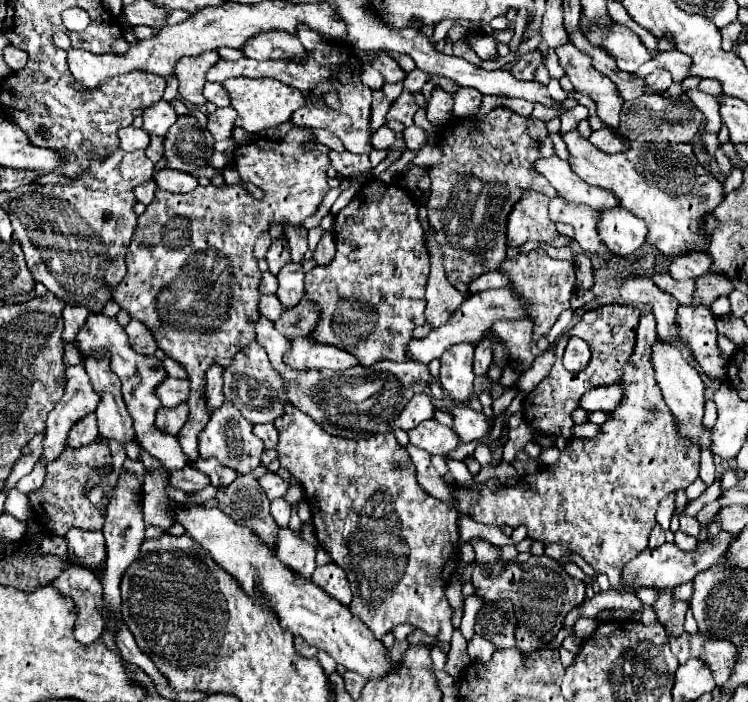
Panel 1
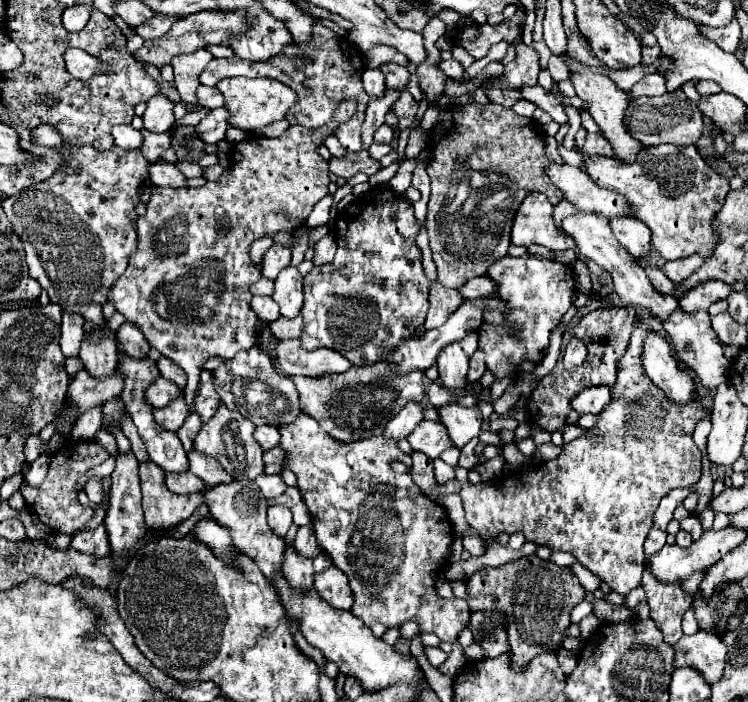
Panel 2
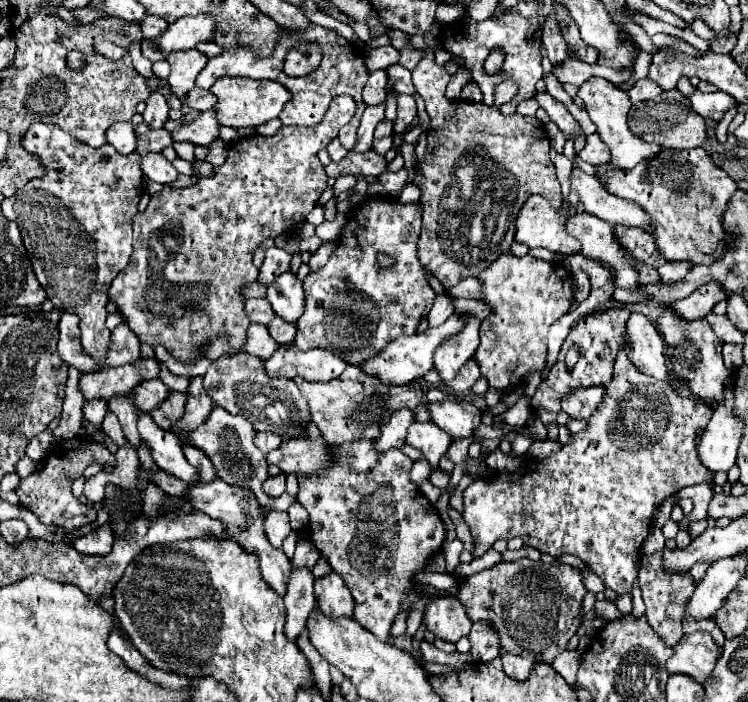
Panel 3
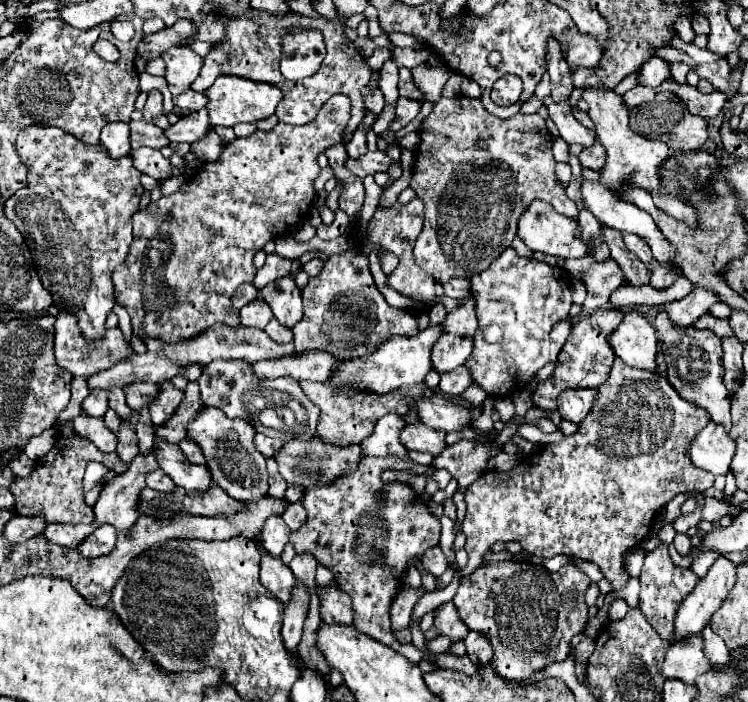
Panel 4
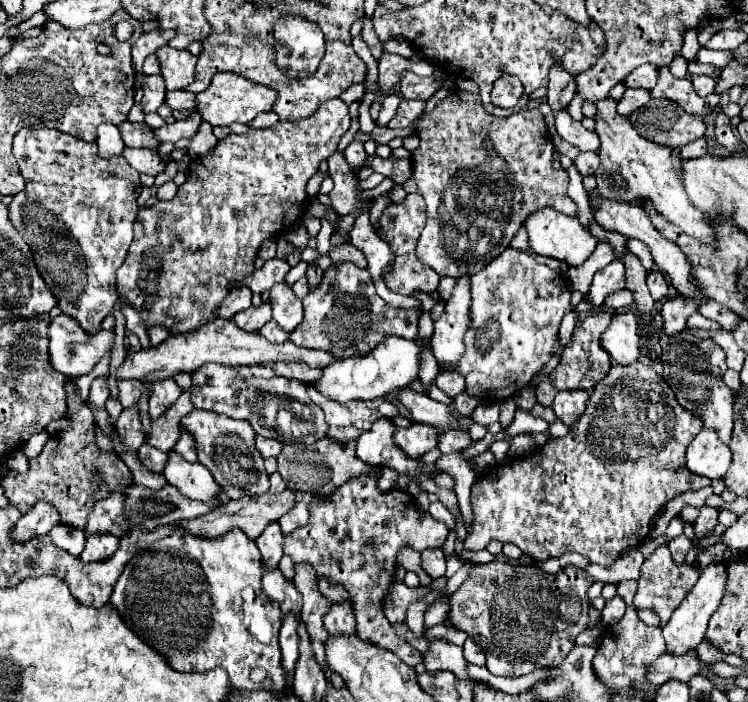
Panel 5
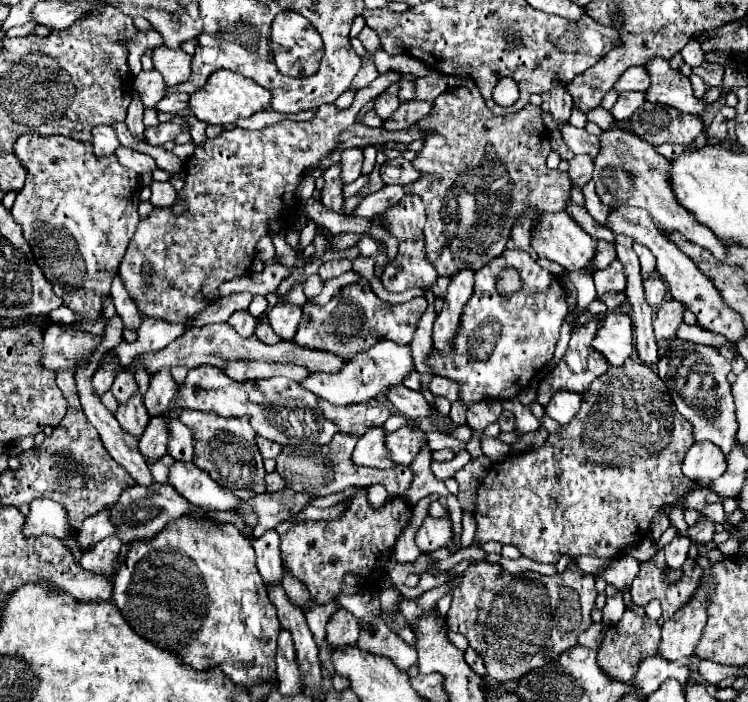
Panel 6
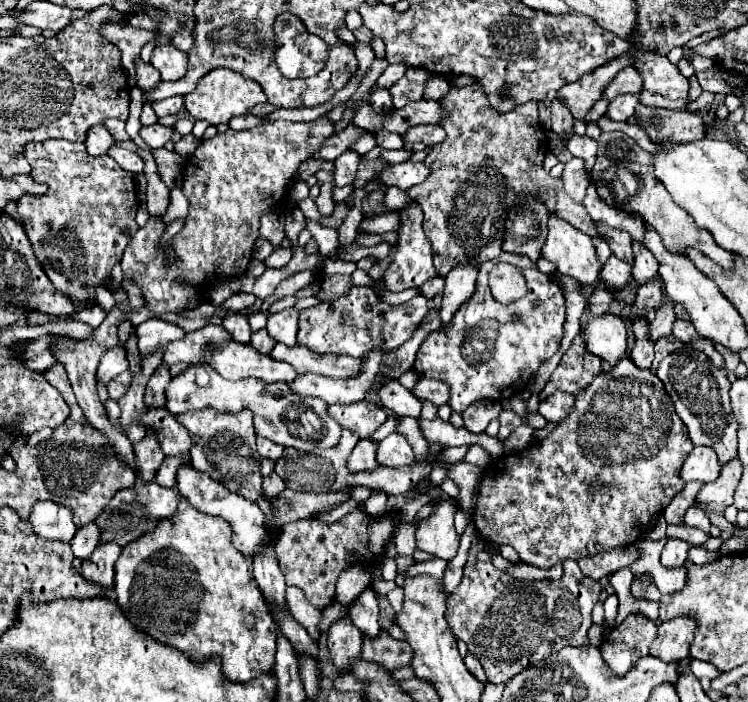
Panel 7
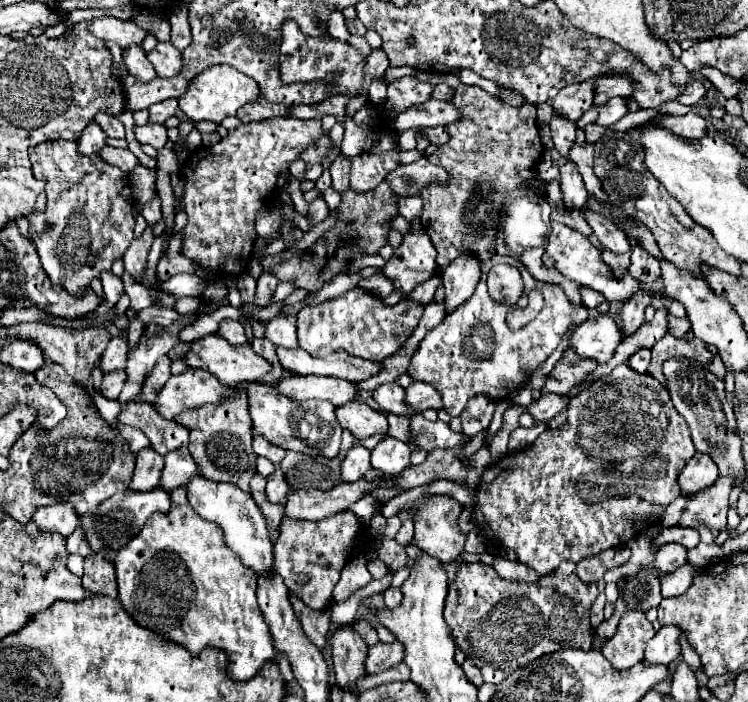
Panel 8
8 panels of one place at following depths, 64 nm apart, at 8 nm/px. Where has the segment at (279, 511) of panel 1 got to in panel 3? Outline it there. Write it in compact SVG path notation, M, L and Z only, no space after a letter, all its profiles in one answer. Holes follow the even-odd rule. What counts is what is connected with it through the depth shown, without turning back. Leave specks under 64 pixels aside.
M278 510L268 512L268 516L264 518L264 532L268 536L268 542L274 548L280 548L282 542L284 542L284 538L290 534L288 514L286 512L278 512Z

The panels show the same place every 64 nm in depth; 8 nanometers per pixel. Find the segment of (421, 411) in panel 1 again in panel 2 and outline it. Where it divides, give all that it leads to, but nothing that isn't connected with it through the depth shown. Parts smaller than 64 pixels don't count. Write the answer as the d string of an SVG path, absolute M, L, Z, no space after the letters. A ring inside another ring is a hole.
M416 402L406 404L388 424L384 430L384 438L392 438L392 440L399 441L407 438L407 436L414 430L414 428L424 419L424 408Z

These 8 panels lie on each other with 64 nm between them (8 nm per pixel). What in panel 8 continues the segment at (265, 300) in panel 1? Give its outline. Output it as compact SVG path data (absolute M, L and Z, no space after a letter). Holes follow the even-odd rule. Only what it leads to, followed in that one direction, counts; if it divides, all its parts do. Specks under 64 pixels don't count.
M222 320L218 334L228 340L228 344L246 344L246 336L244 336L244 328L238 320Z

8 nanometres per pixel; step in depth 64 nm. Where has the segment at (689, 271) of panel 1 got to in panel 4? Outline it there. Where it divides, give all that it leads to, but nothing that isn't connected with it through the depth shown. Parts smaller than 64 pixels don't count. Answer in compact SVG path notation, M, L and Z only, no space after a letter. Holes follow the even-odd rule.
M656 264L652 268L652 274L650 274L650 286L656 288L656 290L664 290L670 284L674 284L674 280L678 276L680 276L680 270L678 268L668 266L668 264Z

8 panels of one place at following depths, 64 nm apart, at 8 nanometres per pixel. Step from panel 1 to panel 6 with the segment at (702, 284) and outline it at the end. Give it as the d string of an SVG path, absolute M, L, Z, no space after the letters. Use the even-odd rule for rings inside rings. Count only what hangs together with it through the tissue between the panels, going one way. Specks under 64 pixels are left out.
M666 300L658 312L656 312L656 320L652 324L654 328L654 336L656 340L662 338L674 338L676 336L676 328L682 324L682 312L684 312L684 304L676 302L676 300Z

